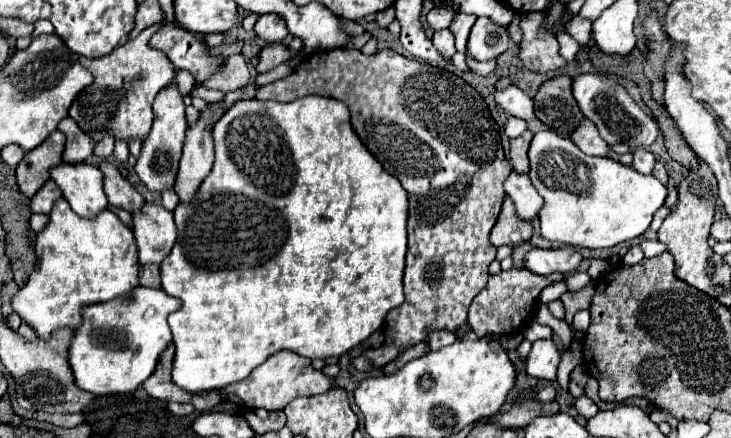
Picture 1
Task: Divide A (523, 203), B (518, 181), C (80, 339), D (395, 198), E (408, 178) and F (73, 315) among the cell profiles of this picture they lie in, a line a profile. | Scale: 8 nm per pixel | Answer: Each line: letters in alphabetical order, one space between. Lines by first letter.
A B
C
D
E
F

